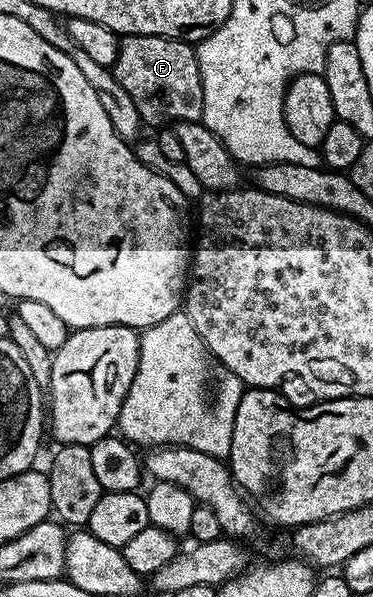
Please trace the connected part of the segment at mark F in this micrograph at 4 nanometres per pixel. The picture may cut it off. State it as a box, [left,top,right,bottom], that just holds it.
[111,33,204,127]

